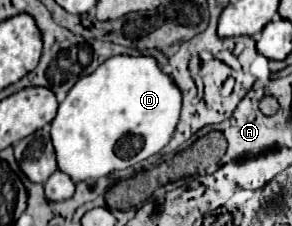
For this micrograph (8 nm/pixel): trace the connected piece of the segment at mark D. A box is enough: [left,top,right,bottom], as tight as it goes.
[51,57,181,183]

